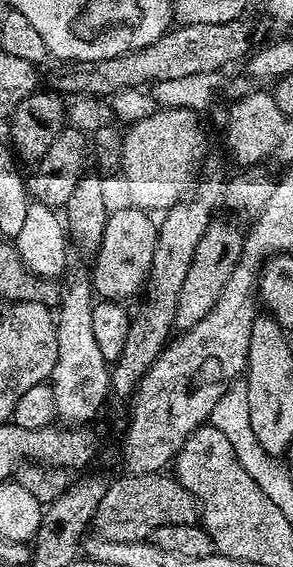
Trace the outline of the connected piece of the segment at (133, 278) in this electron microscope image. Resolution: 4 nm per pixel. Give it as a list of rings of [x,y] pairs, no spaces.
[[[133,205],[125,206],[107,214],[98,250],[92,259],[92,291],[95,296],[106,301],[118,301],[123,298],[121,295],[134,295],[145,288],[150,276],[154,246],[157,244],[158,227],[155,220],[150,220],[153,218],[147,212]]]

